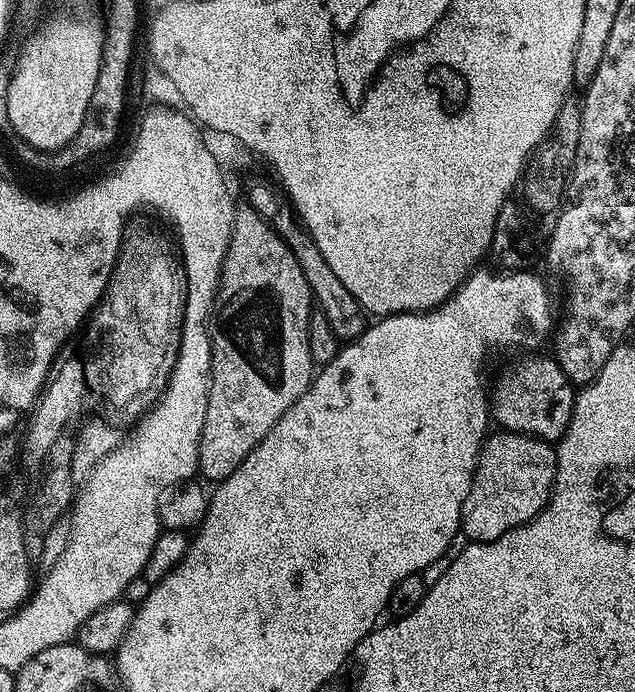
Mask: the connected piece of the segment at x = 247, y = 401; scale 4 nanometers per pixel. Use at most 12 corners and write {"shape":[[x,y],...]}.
{"shape":[[240,206],[210,313],[199,475],[230,478],[314,379],[298,258]]}

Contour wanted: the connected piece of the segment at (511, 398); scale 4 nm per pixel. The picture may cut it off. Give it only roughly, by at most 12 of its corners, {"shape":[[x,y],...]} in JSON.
{"shape":[[528,354],[490,388],[505,432],[558,442],[577,389],[551,355]]}

